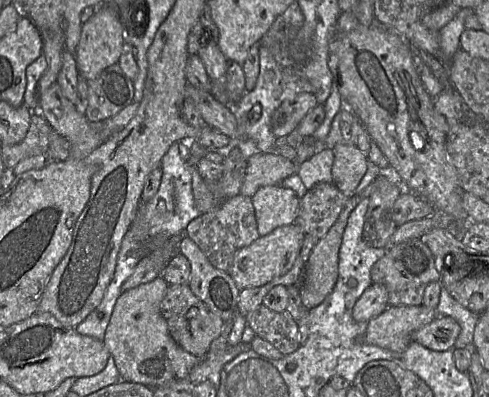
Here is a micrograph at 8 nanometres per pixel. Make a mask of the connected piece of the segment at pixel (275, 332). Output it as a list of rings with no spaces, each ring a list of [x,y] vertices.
[[[262,304],[248,313],[246,320],[255,335],[271,343],[284,356],[299,348],[298,325],[286,310],[275,312]]]

